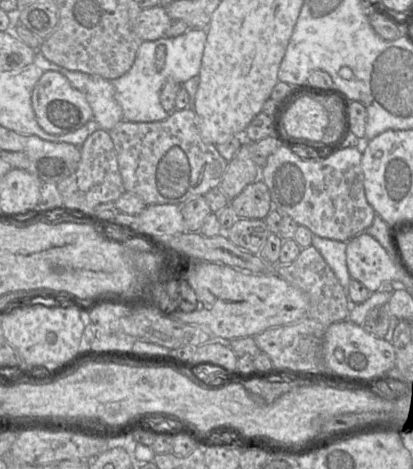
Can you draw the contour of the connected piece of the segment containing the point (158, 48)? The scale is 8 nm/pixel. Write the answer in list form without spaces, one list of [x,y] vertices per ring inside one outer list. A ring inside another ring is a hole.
[[[193,28],[176,37],[143,41],[129,71],[112,80],[115,100],[122,108],[123,121],[154,122],[167,119],[169,113],[160,103],[160,91],[168,78],[183,84],[190,97],[189,106],[192,107],[199,85],[198,75],[206,39],[207,28]]]

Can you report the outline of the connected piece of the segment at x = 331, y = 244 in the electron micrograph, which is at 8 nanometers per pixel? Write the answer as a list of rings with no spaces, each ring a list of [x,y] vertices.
[[[313,235],[312,246],[322,255],[348,296],[351,276],[346,263],[347,242]]]

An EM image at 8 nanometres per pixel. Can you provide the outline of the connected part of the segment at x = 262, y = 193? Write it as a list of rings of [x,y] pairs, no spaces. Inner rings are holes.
[[[261,180],[248,184],[242,192],[230,201],[239,218],[262,219],[267,216],[272,207],[269,190]]]

